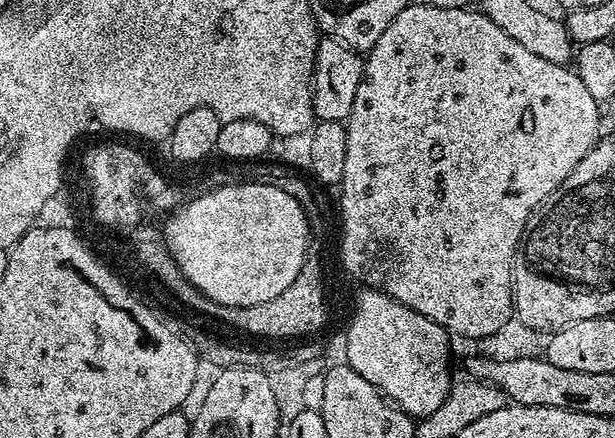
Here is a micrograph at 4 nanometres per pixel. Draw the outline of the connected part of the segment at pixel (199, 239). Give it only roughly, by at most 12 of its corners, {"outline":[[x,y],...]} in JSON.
{"outline":[[237,180],[166,218],[204,296],[260,304],[296,278],[305,213]]}

